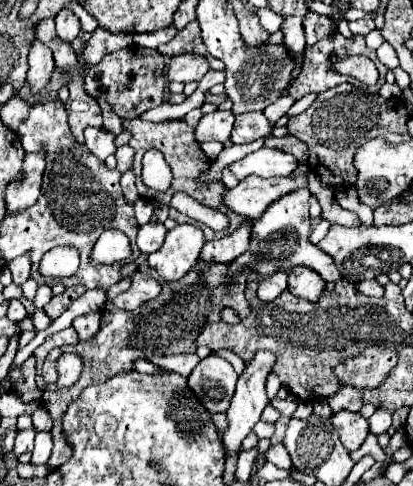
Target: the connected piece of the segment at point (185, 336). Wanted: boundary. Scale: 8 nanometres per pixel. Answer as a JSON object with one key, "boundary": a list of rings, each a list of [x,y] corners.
{"boundary":[[[203,260],[197,262],[195,268],[191,268],[181,280],[177,282],[165,282],[159,280],[163,290],[155,300],[149,300],[147,304],[139,306],[133,312],[125,312],[115,308],[113,304],[113,296],[115,296],[115,286],[109,288],[107,292],[107,302],[105,308],[101,312],[101,330],[97,332],[97,336],[89,342],[79,342],[77,346],[71,346],[71,352],[79,354],[85,360],[81,378],[71,386],[71,388],[63,388],[63,390],[45,390],[43,392],[43,408],[51,414],[53,418],[53,454],[49,458],[49,466],[51,468],[59,468],[65,460],[71,458],[71,442],[67,440],[67,436],[63,436],[63,412],[67,410],[67,404],[75,402],[83,388],[91,386],[91,384],[101,384],[107,378],[113,378],[119,372],[131,372],[133,370],[133,362],[139,358],[155,358],[155,356],[171,356],[171,354],[185,354],[185,352],[195,352],[195,340],[199,336],[199,332],[211,324],[211,322],[219,322],[221,316],[221,308],[223,306],[231,306],[239,312],[241,318],[245,318],[249,314],[249,304],[245,300],[244,290],[247,280],[251,274],[248,266],[244,266],[242,273],[235,277],[233,283],[225,290],[225,278],[227,276],[230,263],[218,264],[203,263]]]}

